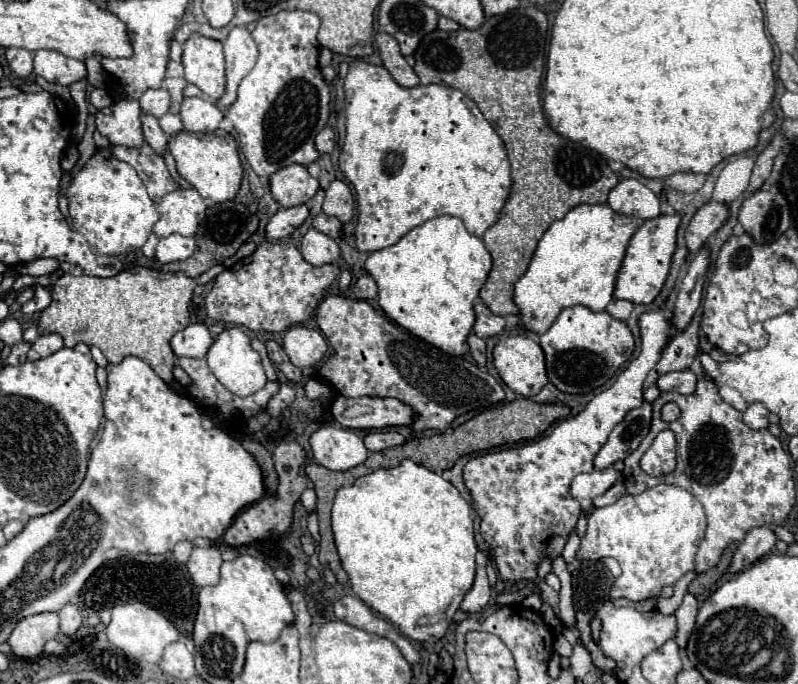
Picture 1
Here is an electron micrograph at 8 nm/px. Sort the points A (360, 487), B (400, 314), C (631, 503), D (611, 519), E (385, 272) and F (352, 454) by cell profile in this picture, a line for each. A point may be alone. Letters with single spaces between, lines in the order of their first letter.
A
B E
C D
F

